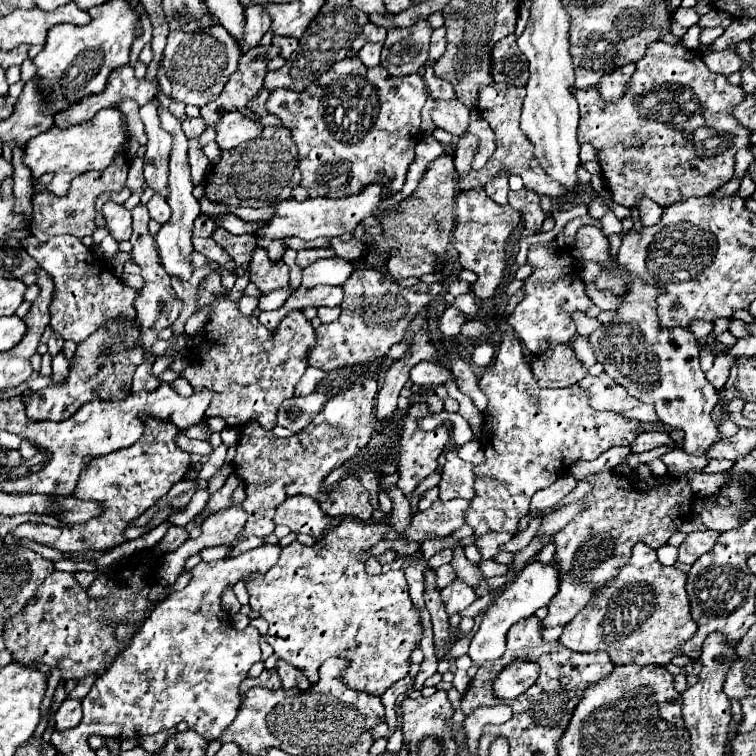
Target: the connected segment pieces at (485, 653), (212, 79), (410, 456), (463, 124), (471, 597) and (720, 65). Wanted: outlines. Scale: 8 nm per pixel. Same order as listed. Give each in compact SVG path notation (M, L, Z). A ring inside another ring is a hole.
M532 561L530 565L526 565L522 569L522 573L516 577L516 581L512 581L492 603L492 607L488 607L488 611L482 617L480 629L474 635L472 643L470 643L470 659L472 661L494 661L504 653L506 647L506 633L508 629L520 621L526 619L530 615L534 615L536 609L546 607L552 599L552 595L558 593L558 585L560 585L560 573L556 571L556 565L550 563L540 563L540 561Z
M222 25L188 35L184 35L182 31L172 31L164 49L164 69L172 83L172 99L182 101L186 105L204 107L220 95L220 91L228 83L228 77L236 71L238 59L238 43L228 31L224 31Z
M414 405L410 409L410 413L406 413L404 423L402 423L402 433L400 433L400 453L398 453L398 472L399 480L397 486L404 491L404 495L412 493L418 483L428 477L436 467L438 467L438 455L442 453L442 449L450 443L450 425L440 425L434 431L422 431L418 427L418 417L428 415L428 405Z
M436 101L436 107L430 111L430 117L436 127L460 137L468 129L470 109L458 101Z
M454 579L450 587L444 587L440 591L440 597L446 605L446 613L448 617L454 613L460 613L462 609L466 609L470 603L476 601L476 593L470 585L464 585L462 579Z
M724 49L724 51L708 51L702 55L702 61L712 73L728 77L730 73L740 71L742 59L734 49Z

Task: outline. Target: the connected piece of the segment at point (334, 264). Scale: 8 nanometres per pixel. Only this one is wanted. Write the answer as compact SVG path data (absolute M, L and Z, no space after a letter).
M342 257L332 259L318 259L316 263L308 265L302 275L304 287L316 287L316 285L344 285L346 279L352 275L354 265Z

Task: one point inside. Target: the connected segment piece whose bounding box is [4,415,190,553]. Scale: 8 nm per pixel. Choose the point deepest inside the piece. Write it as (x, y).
(126, 483)

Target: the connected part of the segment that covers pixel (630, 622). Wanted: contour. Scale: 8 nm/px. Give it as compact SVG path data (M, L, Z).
M636 543L632 547L630 563L620 567L618 575L610 579L604 587L600 587L588 605L580 609L580 613L564 625L560 635L560 643L576 653L592 653L592 651L606 651L614 665L666 665L674 655L678 655L678 645L682 641L692 639L696 633L696 623L690 617L690 603L686 597L686 573L676 567L664 567L656 559L656 551L644 543Z

